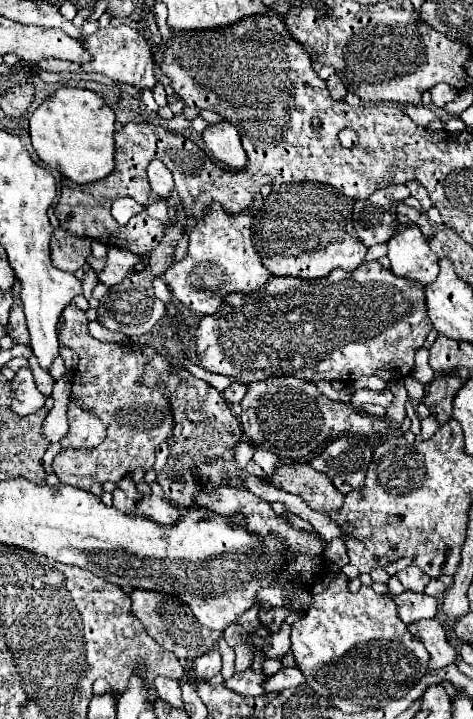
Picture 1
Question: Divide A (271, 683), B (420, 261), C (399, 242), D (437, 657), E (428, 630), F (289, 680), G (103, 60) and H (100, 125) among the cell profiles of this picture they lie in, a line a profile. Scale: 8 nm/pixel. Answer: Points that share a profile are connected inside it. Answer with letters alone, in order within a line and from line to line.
A F
B C
D E
G
H

